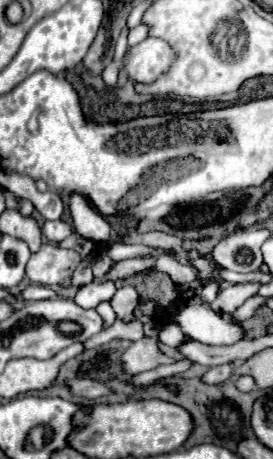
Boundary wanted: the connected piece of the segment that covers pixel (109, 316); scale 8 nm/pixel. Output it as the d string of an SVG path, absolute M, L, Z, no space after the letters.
M102 303L102 305L98 305L98 309L96 309L98 313L100 313L100 317L102 317L102 323L104 323L104 329L108 329L114 321L116 321L116 313L114 313L114 309L110 307L110 303Z

